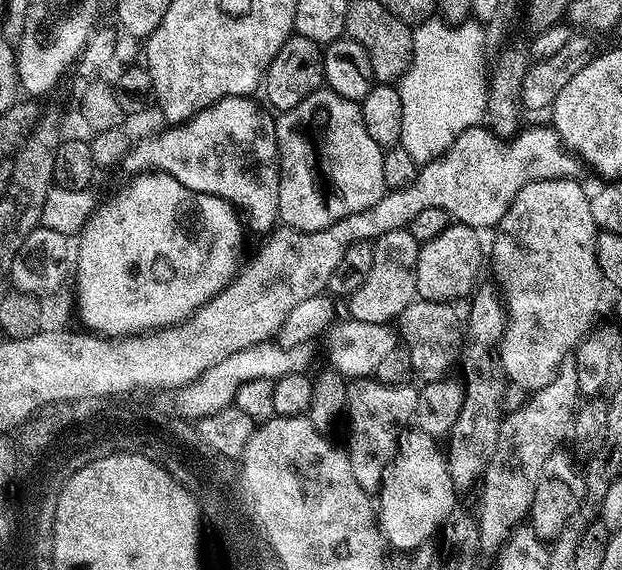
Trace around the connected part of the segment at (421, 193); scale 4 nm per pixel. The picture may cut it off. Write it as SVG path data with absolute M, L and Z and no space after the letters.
M486 126L472 127L460 134L439 158L424 164L418 170L415 180L403 187L388 190L371 208L363 209L359 213L351 213L335 221L335 225L327 225L327 229L318 231L297 231L294 227L278 226L278 231L258 249L257 256L245 269L243 267L240 270L236 279L231 281L224 291L227 295L239 295L239 289L267 289L267 287L275 289L277 287L289 293L287 295L289 303L293 301L294 305L299 305L299 301L307 301L307 297L315 297L328 288L331 273L335 273L335 265L339 265L343 253L352 243L368 243L383 237L383 233L404 231L412 218L424 209L447 209L450 220L474 229L496 228L497 222L504 217L511 201L515 201L523 185L540 179L571 179L580 176L582 164L578 156L565 146L565 142L558 137L552 126L529 127L526 131L525 129L526 127L518 130L512 138L503 138Z

